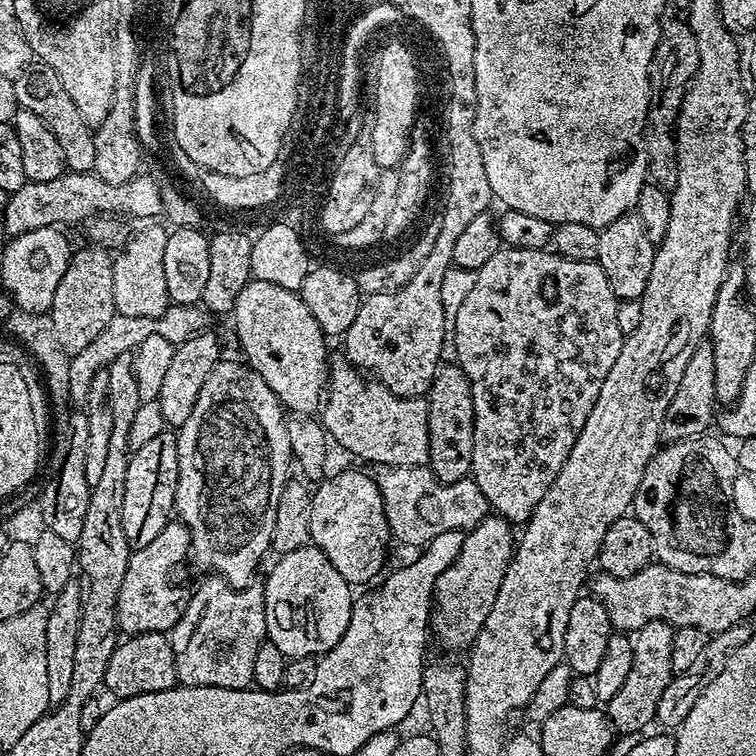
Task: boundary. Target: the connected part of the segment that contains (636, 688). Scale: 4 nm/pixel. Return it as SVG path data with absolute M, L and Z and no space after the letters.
M665 620L646 622L646 626L642 626L639 632L635 633L632 640L634 663L630 666L630 674L626 677L626 682L622 682L618 694L614 694L614 698L606 701L606 715L617 733L640 731L643 733L645 731L643 728L656 720L658 702L661 701L666 686L674 677L670 662L673 646L674 628Z

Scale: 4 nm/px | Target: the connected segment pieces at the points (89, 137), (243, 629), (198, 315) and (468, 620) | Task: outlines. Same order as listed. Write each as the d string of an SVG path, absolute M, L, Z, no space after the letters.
M31 62L25 65L12 80L16 103L19 107L38 114L50 130L62 142L62 154L66 154L69 172L95 172L94 166L94 138L96 137L93 125L82 118L81 111L74 104L74 98L70 98L66 86L62 86L62 78L54 70L54 66L46 66L39 62Z
M208 578L204 585L191 597L187 597L184 613L172 627L170 639L176 655L176 678L183 687L222 686L223 688L247 688L252 684L254 658L266 642L266 606L264 590L260 586L233 588L223 578Z
M169 303L168 308L161 316L121 316L119 314L110 318L106 322L106 330L90 342L90 346L82 346L72 357L70 362L70 382L73 389L88 388L92 384L92 379L96 376L96 371L107 369L114 358L122 354L132 352L150 334L162 334L173 346L181 344L183 340L189 340L197 332L205 331L209 327L209 313L203 307L194 304L174 304Z
M499 514L485 516L482 522L478 522L478 526L468 529L458 558L454 558L454 562L446 566L446 570L442 570L436 583L430 628L435 639L437 636L446 647L468 650L478 638L478 630L482 630L486 614L490 614L490 609L494 607L494 598L498 598L498 586L502 586L502 578L506 578L506 570L512 561L514 551L512 528L513 525Z

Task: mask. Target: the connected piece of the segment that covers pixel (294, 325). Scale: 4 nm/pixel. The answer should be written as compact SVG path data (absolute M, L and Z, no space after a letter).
M253 278L238 296L235 316L247 363L274 390L285 409L296 414L319 413L328 387L329 341L300 293Z

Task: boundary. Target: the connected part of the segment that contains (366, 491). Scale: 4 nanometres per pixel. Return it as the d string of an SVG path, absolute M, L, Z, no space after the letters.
M336 472L331 476L319 481L312 493L311 543L324 551L349 586L371 585L385 571L384 559L388 556L390 533L384 498L369 473Z

